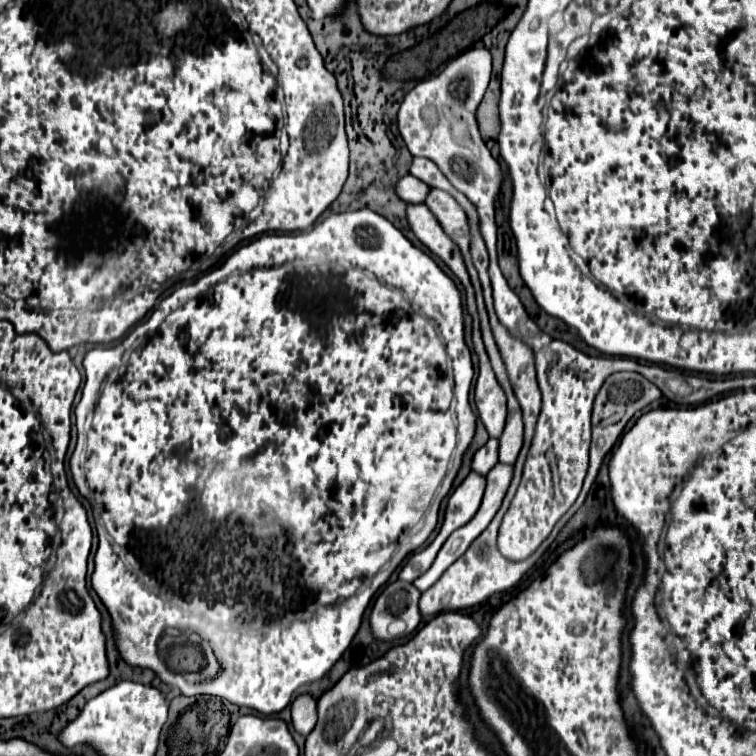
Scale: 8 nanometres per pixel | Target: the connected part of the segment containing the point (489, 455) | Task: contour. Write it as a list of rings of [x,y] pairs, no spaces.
[[[488,439],[488,443],[476,451],[472,459],[472,469],[478,473],[488,473],[498,463],[498,439]]]

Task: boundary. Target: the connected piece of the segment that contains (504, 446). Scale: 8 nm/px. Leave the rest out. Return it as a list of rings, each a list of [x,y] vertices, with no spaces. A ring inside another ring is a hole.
[[[500,377],[500,383],[508,397],[508,421],[506,421],[506,429],[500,437],[500,463],[514,465],[516,457],[522,449],[522,443],[524,443],[524,421],[522,421],[520,403],[514,397],[510,381],[506,377]]]

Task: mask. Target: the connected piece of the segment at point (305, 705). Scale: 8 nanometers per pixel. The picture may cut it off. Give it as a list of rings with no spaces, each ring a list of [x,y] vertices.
[[[302,693],[292,703],[292,727],[300,735],[308,735],[316,725],[316,699],[310,693]]]

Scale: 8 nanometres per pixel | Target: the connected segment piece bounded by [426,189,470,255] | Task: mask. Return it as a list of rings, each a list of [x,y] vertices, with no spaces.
[[[432,189],[428,195],[426,205],[432,209],[432,213],[438,217],[444,231],[450,235],[452,241],[462,249],[464,255],[470,255],[470,225],[464,209],[456,203],[452,195],[440,189]]]

